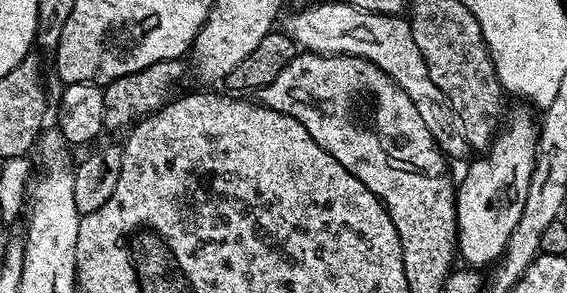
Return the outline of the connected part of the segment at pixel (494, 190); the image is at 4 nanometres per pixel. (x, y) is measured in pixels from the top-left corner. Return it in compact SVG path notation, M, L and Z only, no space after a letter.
M521 104L521 107L513 114L513 119L506 121L501 129L497 132L497 137L493 140L493 145L488 150L484 151L483 156L477 156L468 163L469 171L462 176L461 182L459 178L459 185L456 187L455 193L457 195L457 248L459 251L459 258L466 267L482 268L481 266L490 267L496 263L497 259L505 252L505 245L507 240L511 240L511 232L515 232L515 224L519 224L519 216L523 216L523 204L527 204L527 188L531 184L531 172L535 168L535 156L537 155L537 136L539 133L539 122L535 117L533 119L534 111L528 105Z

